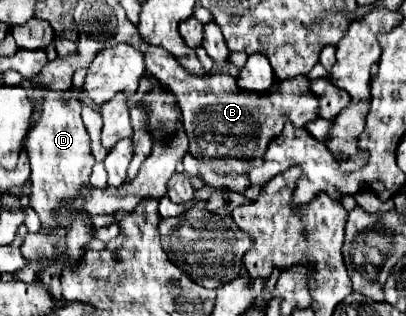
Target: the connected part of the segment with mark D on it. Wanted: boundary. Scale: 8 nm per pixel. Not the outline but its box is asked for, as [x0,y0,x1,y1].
[24,88,94,226]

